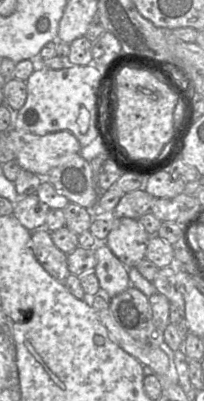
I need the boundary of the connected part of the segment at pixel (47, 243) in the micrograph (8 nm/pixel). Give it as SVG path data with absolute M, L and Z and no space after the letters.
M37 231L31 234L32 249L43 268L58 281L70 274L67 254L62 252L51 238L52 231Z

